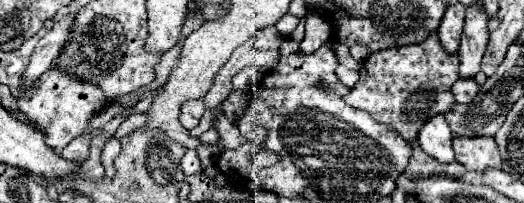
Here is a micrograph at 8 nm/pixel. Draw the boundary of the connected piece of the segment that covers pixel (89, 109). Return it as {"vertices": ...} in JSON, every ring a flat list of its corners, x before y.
{"vertices":[[54,66,44,72,30,88,26,88,22,96,16,98,16,106,32,124,44,130,48,146,62,150,66,144,70,144,90,128,90,118,106,110,110,106,110,100,104,96,100,86,90,84,88,80,80,80,78,76,72,76,70,72]]}

